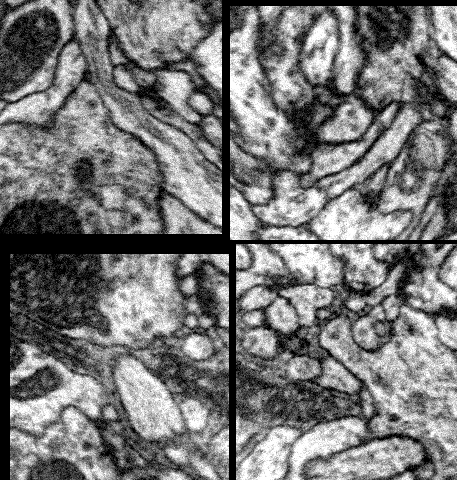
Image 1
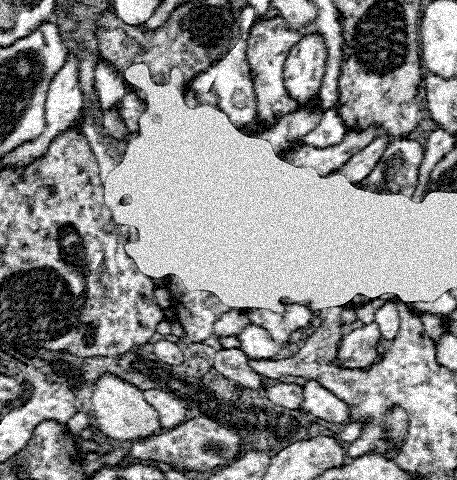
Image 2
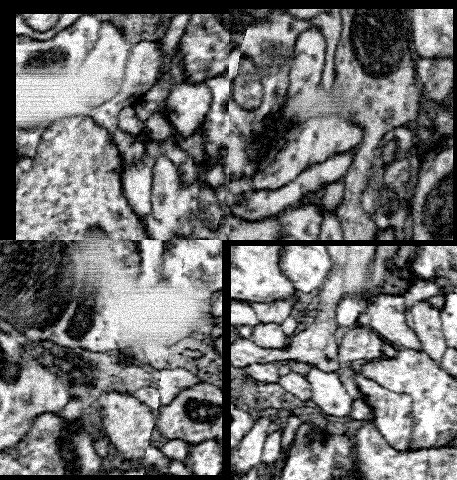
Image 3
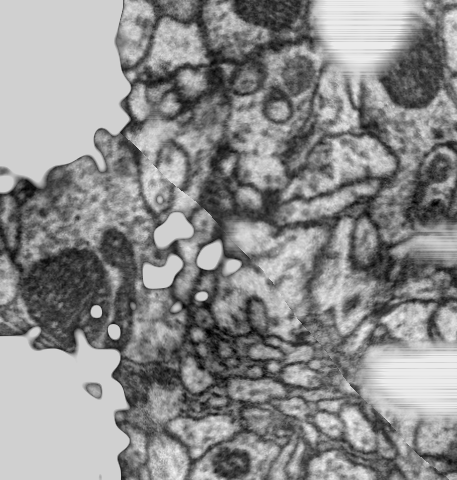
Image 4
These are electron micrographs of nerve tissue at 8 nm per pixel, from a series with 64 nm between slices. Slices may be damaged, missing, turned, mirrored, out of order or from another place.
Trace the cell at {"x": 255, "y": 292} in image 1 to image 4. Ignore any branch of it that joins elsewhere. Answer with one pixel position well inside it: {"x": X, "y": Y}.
{"x": 260, "y": 352}

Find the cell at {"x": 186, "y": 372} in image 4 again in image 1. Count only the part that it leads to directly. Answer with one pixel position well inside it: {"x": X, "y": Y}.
{"x": 195, "y": 347}

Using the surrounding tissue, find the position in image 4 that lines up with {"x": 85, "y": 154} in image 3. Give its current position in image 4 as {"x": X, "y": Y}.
{"x": 108, "y": 145}

